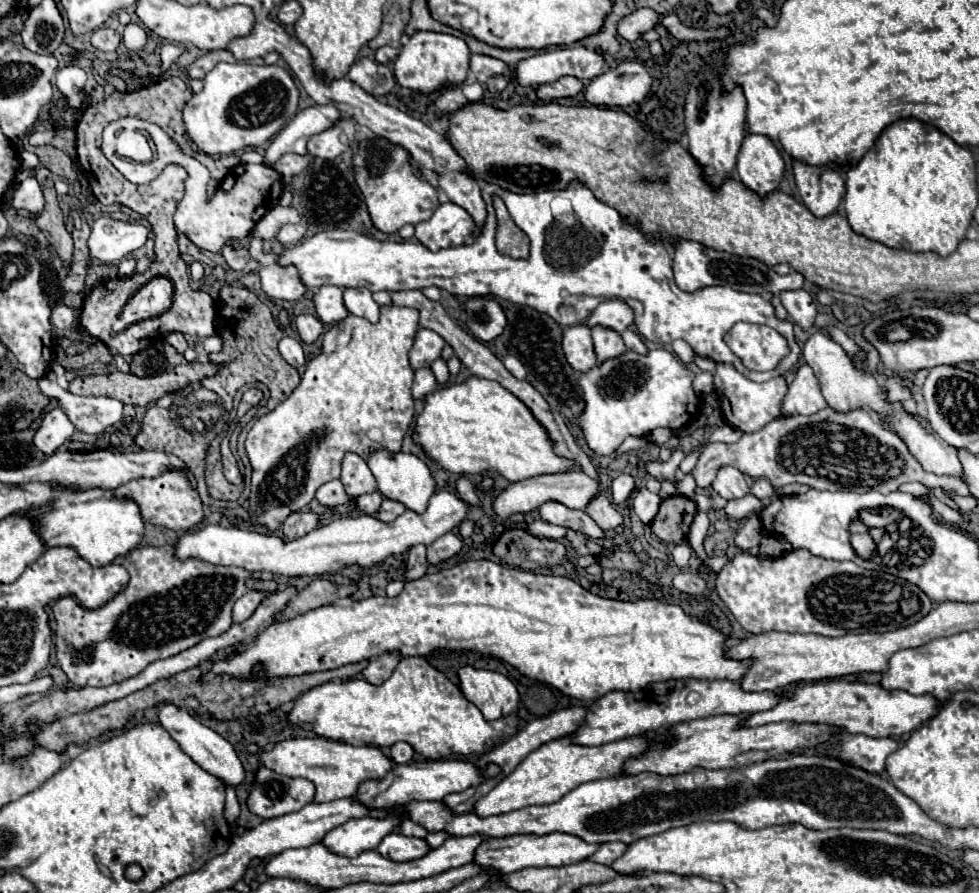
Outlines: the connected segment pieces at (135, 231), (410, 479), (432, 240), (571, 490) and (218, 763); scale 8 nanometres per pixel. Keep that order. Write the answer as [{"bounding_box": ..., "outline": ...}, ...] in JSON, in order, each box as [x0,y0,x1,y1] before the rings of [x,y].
[{"bounding_box":[87,214,147,262],"outline":[[[103,214],[99,220],[93,222],[93,228],[91,228],[91,236],[87,240],[87,248],[89,248],[89,262],[95,258],[95,260],[101,260],[101,262],[115,262],[119,258],[123,258],[125,254],[129,252],[135,252],[137,248],[141,248],[147,240],[147,228],[145,226],[139,226],[139,224],[131,224],[131,222],[117,222],[117,220],[111,220],[109,214]]]},{"bounding_box":[367,452,435,514],"outline":[[[373,452],[367,460],[373,476],[377,478],[377,484],[379,484],[379,492],[389,498],[389,500],[397,500],[401,502],[405,508],[417,512],[417,514],[423,514],[427,510],[427,504],[429,504],[429,498],[435,494],[435,480],[429,472],[429,468],[425,466],[425,462],[421,462],[417,456],[413,454],[403,454],[403,452],[397,452],[397,454],[389,454],[389,452]]]},{"bounding_box":[415,202,473,252],"outline":[[[447,202],[441,204],[427,222],[415,224],[415,238],[431,252],[437,252],[441,248],[465,244],[473,226],[471,216],[461,206]]]},{"bounding_box":[493,470,605,518],"outline":[[[573,470],[573,472],[563,472],[563,474],[549,474],[549,476],[533,476],[533,478],[527,478],[527,480],[519,480],[519,482],[513,482],[509,484],[507,488],[499,490],[495,496],[493,496],[493,510],[497,516],[501,518],[509,518],[513,514],[531,514],[535,510],[539,510],[541,504],[545,502],[559,502],[567,508],[573,508],[573,510],[585,510],[589,506],[589,502],[593,498],[597,498],[599,494],[603,494],[605,488],[599,480],[587,476],[583,470]]]},{"bounding_box":[159,704,245,788],"outline":[[[171,704],[161,706],[161,710],[159,710],[159,722],[161,722],[161,726],[179,742],[179,746],[193,758],[193,762],[197,762],[203,770],[207,770],[209,774],[217,776],[217,778],[219,778],[223,784],[227,784],[227,786],[233,786],[233,788],[235,788],[235,786],[243,784],[243,780],[245,780],[243,764],[241,764],[241,760],[237,758],[233,746],[231,746],[223,736],[219,736],[219,734],[213,732],[211,728],[203,726],[203,724],[201,724],[195,716],[191,716],[187,710],[181,710],[181,708],[171,706]]]}]

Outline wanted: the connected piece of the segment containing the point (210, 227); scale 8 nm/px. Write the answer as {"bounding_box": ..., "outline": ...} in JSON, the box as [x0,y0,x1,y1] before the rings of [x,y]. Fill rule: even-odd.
{"bounding_box":[111,128,283,254],"outline":[[[149,128],[151,140],[155,142],[155,158],[149,162],[133,162],[133,160],[117,160],[113,162],[113,154],[111,154],[111,164],[131,182],[131,184],[148,184],[154,180],[167,164],[179,164],[187,170],[189,178],[185,182],[185,198],[183,202],[179,202],[177,212],[175,212],[175,226],[179,234],[187,234],[187,238],[201,250],[209,250],[213,254],[219,254],[223,250],[223,244],[227,238],[245,238],[251,228],[257,224],[257,220],[269,212],[283,190],[283,182],[281,176],[265,166],[265,164],[239,164],[231,170],[231,174],[225,176],[225,180],[221,182],[219,190],[215,192],[215,196],[209,200],[205,186],[207,186],[207,168],[197,162],[195,158],[183,154],[177,144],[165,134],[165,138],[161,140],[161,136],[153,136],[159,130]]]}

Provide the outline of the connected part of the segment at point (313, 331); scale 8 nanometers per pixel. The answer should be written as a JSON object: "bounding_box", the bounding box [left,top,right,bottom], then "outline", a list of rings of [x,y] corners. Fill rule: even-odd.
{"bounding_box":[295,314,325,344],"outline":[[[301,314],[301,316],[295,318],[295,322],[297,322],[299,336],[301,336],[301,340],[303,340],[305,344],[313,344],[313,342],[315,342],[319,336],[323,336],[323,332],[325,332],[321,320],[315,318],[315,316],[311,316],[311,314]]]}

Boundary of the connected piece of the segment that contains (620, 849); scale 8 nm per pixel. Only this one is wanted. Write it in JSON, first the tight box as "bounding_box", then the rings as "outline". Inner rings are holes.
{"bounding_box":[587,842,625,864],"outline":[[[611,842],[611,844],[601,844],[599,846],[599,850],[593,854],[593,856],[589,856],[587,860],[593,860],[593,862],[597,862],[597,864],[611,864],[613,860],[617,860],[623,852],[625,852],[625,844],[619,844],[619,842]]]}

